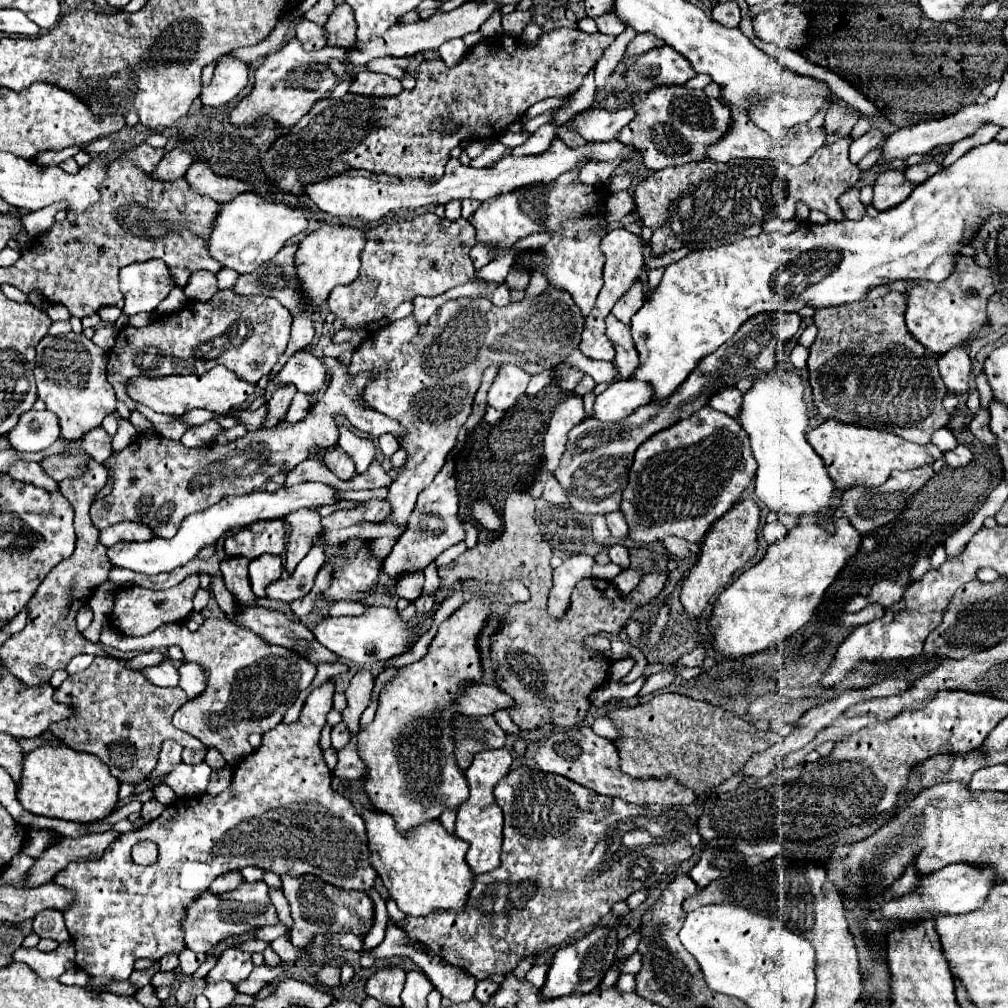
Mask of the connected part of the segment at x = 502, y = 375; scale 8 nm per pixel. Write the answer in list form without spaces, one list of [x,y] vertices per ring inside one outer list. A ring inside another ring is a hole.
[[[501,365],[495,383],[489,389],[489,407],[495,407],[497,411],[507,411],[511,409],[523,395],[527,389],[531,375],[527,371],[523,371],[521,367],[515,365]]]

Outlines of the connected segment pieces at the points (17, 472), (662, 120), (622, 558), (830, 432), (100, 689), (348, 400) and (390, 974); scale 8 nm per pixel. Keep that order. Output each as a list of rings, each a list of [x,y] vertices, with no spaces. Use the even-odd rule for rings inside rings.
[[[17,461],[11,465],[9,475],[17,481],[25,481],[31,483],[35,487],[53,491],[53,493],[61,493],[57,483],[53,483],[53,479],[49,475],[45,475],[45,471],[39,467],[39,463],[29,463],[29,461]]]
[[[653,87],[645,97],[631,103],[637,117],[621,131],[621,143],[633,143],[643,153],[643,163],[653,169],[669,165],[685,165],[691,161],[705,161],[705,149],[729,131],[733,119],[731,111],[719,101],[707,97],[701,89],[681,87]]]
[[[609,549],[609,559],[617,563],[621,569],[629,569],[629,551],[627,549]]]
[[[829,419],[817,429],[809,431],[807,437],[809,445],[815,449],[815,453],[825,461],[827,469],[831,471],[835,487],[841,491],[849,487],[879,487],[889,479],[891,471],[895,469],[909,471],[933,463],[933,457],[927,453],[923,445],[909,443],[887,431],[869,429],[861,425],[845,425],[835,419]]]
[[[95,657],[95,661],[91,663],[89,669],[81,671],[79,675],[69,675],[55,689],[55,699],[59,703],[69,703],[69,707],[73,707],[77,711],[77,715],[71,715],[69,719],[63,719],[61,723],[51,723],[49,725],[51,733],[69,749],[97,755],[111,769],[111,775],[119,779],[119,783],[137,785],[137,783],[145,781],[157,767],[161,743],[165,739],[175,739],[183,747],[189,747],[189,749],[203,747],[203,743],[195,741],[187,733],[173,729],[173,723],[171,723],[173,713],[187,703],[185,691],[181,691],[181,687],[157,687],[149,679],[145,679],[139,669],[129,669],[125,665],[125,661],[121,661],[121,659]]]
[[[324,357],[324,364],[328,369],[332,369],[335,377],[329,383],[323,397],[309,409],[307,417],[303,417],[297,423],[283,421],[273,429],[251,431],[231,445],[213,443],[211,447],[205,445],[205,447],[195,447],[195,449],[187,449],[181,441],[169,441],[169,439],[163,439],[161,435],[141,437],[135,443],[131,443],[127,449],[123,449],[121,453],[111,455],[105,465],[113,467],[115,485],[113,485],[113,491],[109,497],[95,501],[91,505],[93,523],[101,529],[101,527],[109,527],[119,521],[139,521],[139,523],[145,523],[147,527],[153,527],[155,537],[171,539],[187,515],[197,513],[205,507],[211,507],[213,503],[219,503],[225,495],[247,495],[249,491],[259,491],[263,487],[263,483],[269,481],[275,473],[279,473],[279,471],[289,473],[295,465],[305,461],[313,447],[327,449],[327,447],[335,445],[339,439],[339,431],[337,431],[337,421],[335,421],[334,414],[343,413],[355,429],[359,429],[371,437],[381,437],[383,433],[391,433],[397,441],[401,441],[399,437],[405,433],[405,429],[401,429],[401,425],[397,421],[383,417],[377,411],[371,411],[367,407],[361,407],[361,403],[359,403],[359,395],[361,395],[363,387],[367,385],[369,375],[357,375],[349,381],[347,365],[343,365],[338,358]]]
[[[399,965],[393,967],[383,967],[375,975],[371,975],[365,983],[365,993],[375,997],[377,1001],[385,1005],[399,1007],[401,991],[403,991],[403,981],[405,981],[405,969]]]

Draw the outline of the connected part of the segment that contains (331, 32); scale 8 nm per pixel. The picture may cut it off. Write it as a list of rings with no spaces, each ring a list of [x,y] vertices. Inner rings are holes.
[[[347,3],[335,5],[331,20],[324,25],[326,45],[341,47],[349,51],[349,47],[355,43],[355,23],[353,23],[353,11],[349,11]]]

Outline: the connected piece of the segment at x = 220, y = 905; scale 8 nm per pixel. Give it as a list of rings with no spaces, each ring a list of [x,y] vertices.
[[[255,881],[255,883],[241,883],[241,887],[223,895],[213,895],[205,891],[187,909],[187,917],[183,919],[183,933],[187,949],[191,949],[193,953],[205,953],[209,951],[209,947],[213,947],[213,943],[225,939],[225,935],[241,935],[249,931],[249,927],[265,927],[277,923],[279,917],[277,909],[269,899],[269,887],[263,881]]]

